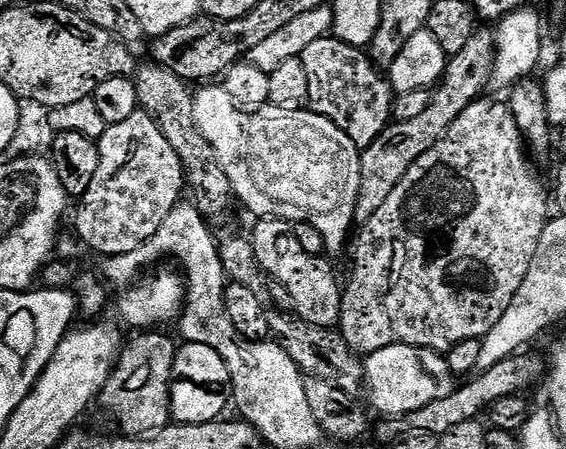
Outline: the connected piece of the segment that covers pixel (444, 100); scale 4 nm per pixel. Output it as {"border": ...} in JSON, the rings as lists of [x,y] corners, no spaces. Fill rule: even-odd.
{"border":[[[480,28],[463,50],[449,58],[447,72],[431,93],[429,107],[425,107],[422,115],[388,125],[387,130],[369,148],[362,150],[361,191],[355,204],[356,222],[369,220],[381,208],[381,203],[393,195],[393,187],[401,183],[405,171],[409,171],[409,167],[413,167],[413,163],[417,163],[417,159],[421,159],[421,155],[425,155],[425,151],[429,151],[429,147],[437,144],[449,127],[453,127],[457,115],[486,94],[483,92],[491,85],[495,66],[495,33],[487,29],[490,28]]]}

